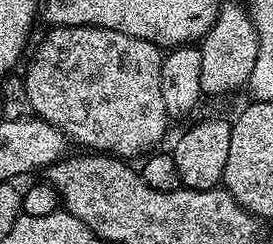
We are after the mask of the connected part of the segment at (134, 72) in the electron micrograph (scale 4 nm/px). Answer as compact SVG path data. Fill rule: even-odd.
M108 28L50 29L47 41L35 52L27 68L27 100L38 119L49 122L68 141L85 144L92 153L131 158L150 153L167 132L169 117L161 99L164 53L156 44Z

